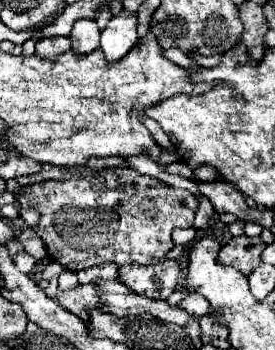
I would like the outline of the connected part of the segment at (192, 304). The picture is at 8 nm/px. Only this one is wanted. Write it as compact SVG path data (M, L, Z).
M195 293L195 295L191 295L191 297L185 297L179 305L181 305L185 311L195 313L197 317L201 317L201 315L207 313L207 299L203 299L203 295L199 295L199 293Z

